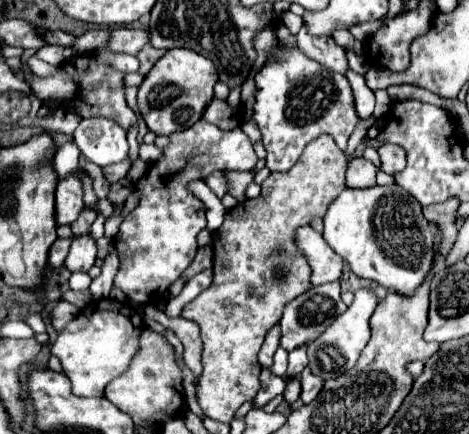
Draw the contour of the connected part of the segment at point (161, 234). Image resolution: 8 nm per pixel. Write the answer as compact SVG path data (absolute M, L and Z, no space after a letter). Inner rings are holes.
M199 120L193 128L171 134L169 140L171 144L163 150L163 158L149 168L135 188L141 194L139 206L123 220L113 238L121 240L117 242L119 270L115 286L119 286L119 290L123 290L135 304L163 298L171 282L185 272L197 252L197 234L207 224L205 206L187 192L187 184L191 180L207 178L215 170L253 170L257 164L257 154L241 128L221 130Z

